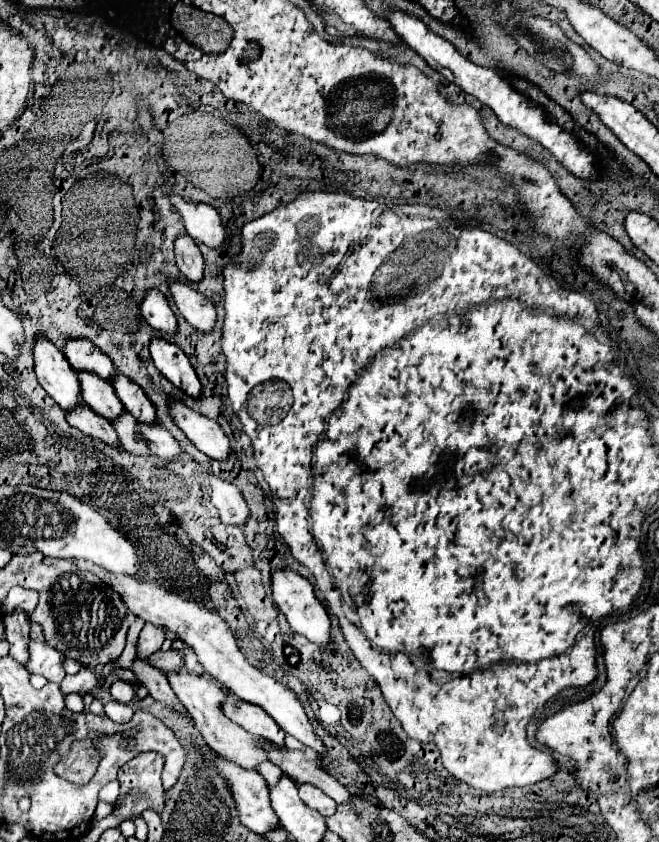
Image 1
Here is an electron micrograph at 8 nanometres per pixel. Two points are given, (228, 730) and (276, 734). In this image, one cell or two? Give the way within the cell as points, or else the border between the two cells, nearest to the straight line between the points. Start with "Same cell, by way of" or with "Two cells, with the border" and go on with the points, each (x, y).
Two cells, with the border (227, 694), (226, 702), (223, 706), (224, 713), (234, 723), (248, 731), (248, 733), (269, 739), (269, 743)

